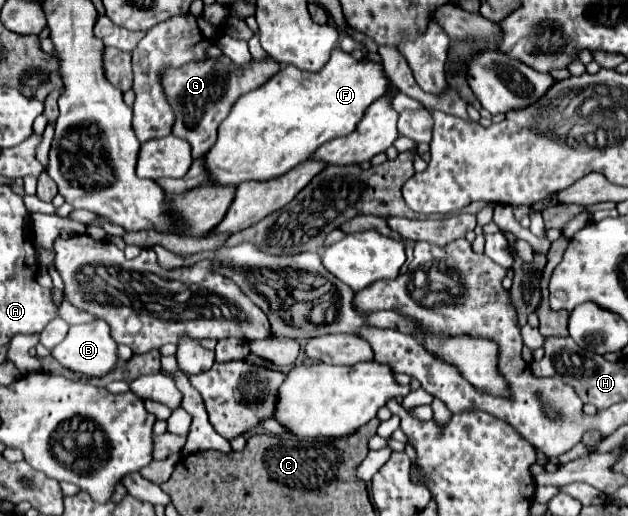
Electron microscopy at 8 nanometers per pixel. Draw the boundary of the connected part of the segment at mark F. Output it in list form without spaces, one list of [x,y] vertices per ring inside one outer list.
[[[335,48],[321,72],[307,72],[283,66],[261,88],[241,96],[231,114],[221,122],[213,148],[203,156],[207,182],[237,186],[241,182],[273,180],[311,158],[325,142],[347,136],[355,130],[365,108],[385,94],[389,80],[383,66],[369,60],[355,60]]]

